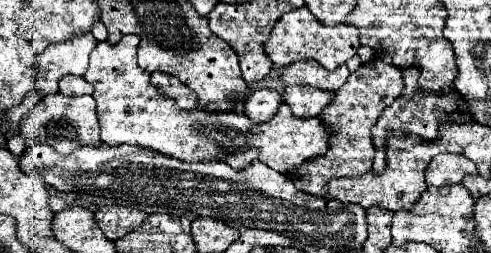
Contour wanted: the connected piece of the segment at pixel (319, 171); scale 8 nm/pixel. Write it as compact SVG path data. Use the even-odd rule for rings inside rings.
M373 59L363 63L355 73L349 75L345 85L337 91L335 101L323 109L321 119L333 131L333 143L329 151L321 157L315 157L293 171L289 177L299 191L311 195L327 195L325 185L333 177L361 177L371 171L375 147L371 143L371 127L377 123L379 115L403 93L403 77L401 71L381 59Z

